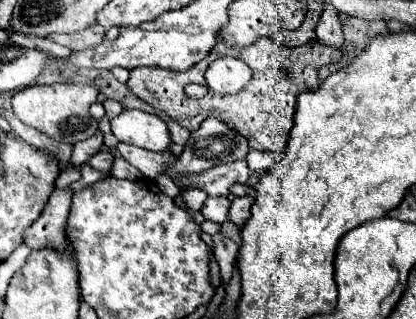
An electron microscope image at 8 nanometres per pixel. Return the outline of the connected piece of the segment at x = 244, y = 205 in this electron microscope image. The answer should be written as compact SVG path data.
M245 195L245 197L235 197L233 199L233 203L231 203L231 207L229 207L229 219L237 225L237 227L243 227L245 225L245 221L249 219L249 209L251 209L251 205L253 205L253 197L251 195Z

